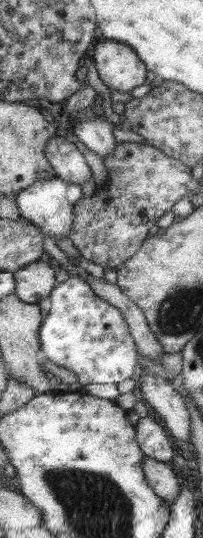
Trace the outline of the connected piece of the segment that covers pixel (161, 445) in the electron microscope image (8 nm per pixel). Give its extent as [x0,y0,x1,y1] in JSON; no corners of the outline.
[135,415,173,464]

